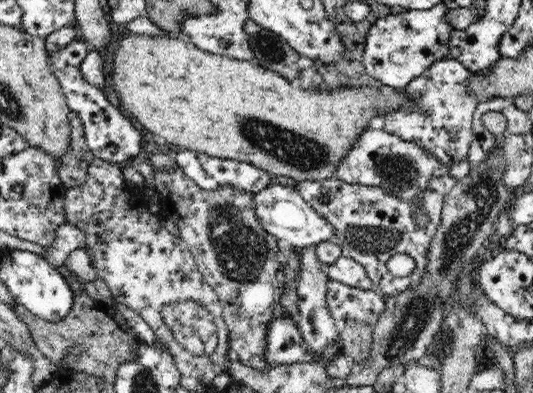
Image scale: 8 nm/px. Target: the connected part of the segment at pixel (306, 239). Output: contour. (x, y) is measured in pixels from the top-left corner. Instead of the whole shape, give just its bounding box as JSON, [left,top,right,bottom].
[254,181,335,249]

